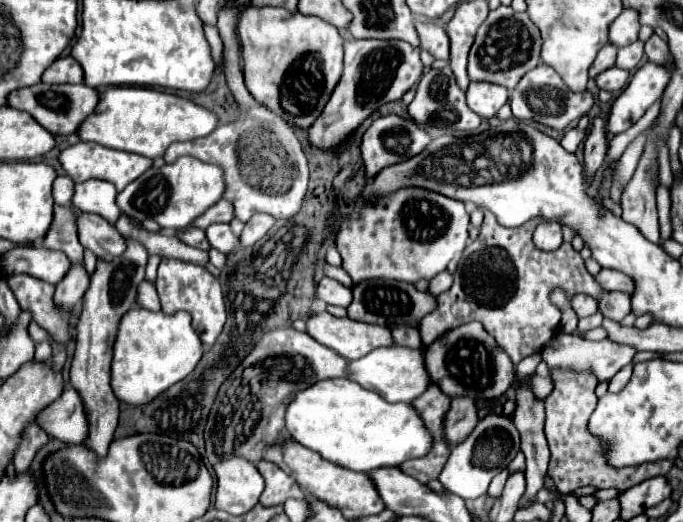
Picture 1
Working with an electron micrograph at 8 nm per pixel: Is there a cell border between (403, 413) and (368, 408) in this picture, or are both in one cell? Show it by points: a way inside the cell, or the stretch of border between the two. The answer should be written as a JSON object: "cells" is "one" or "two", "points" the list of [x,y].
{"cells":"one","points":[[386,407]]}

